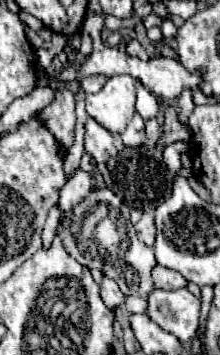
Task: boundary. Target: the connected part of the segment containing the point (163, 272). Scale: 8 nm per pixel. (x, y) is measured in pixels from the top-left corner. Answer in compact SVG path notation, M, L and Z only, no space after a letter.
M162 266L152 268L152 280L154 280L154 286L160 290L178 290L186 286L186 278L182 274Z

